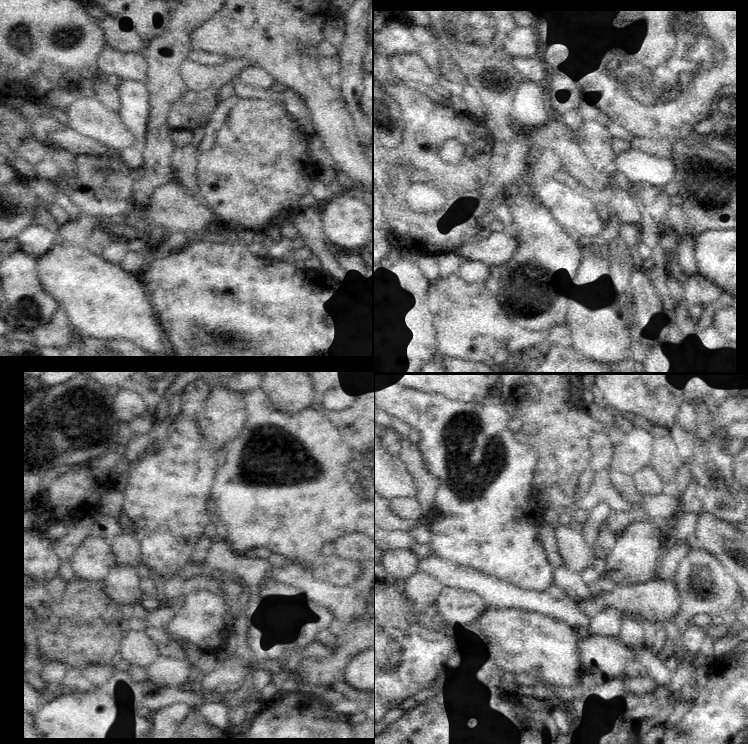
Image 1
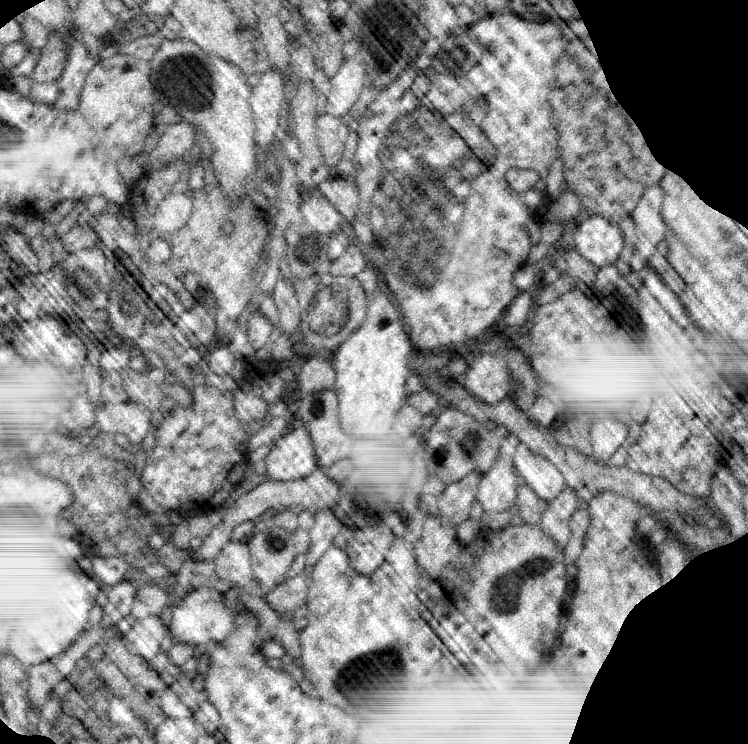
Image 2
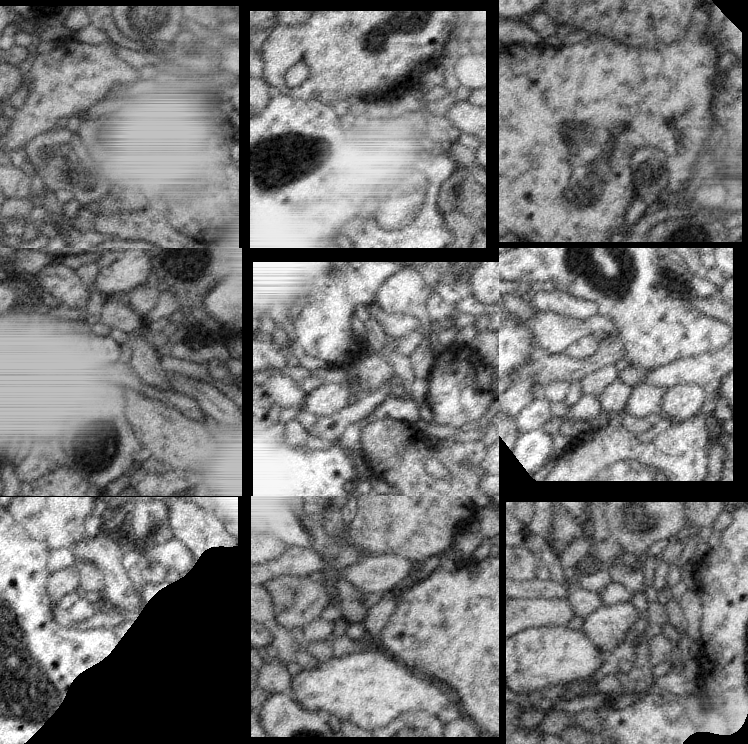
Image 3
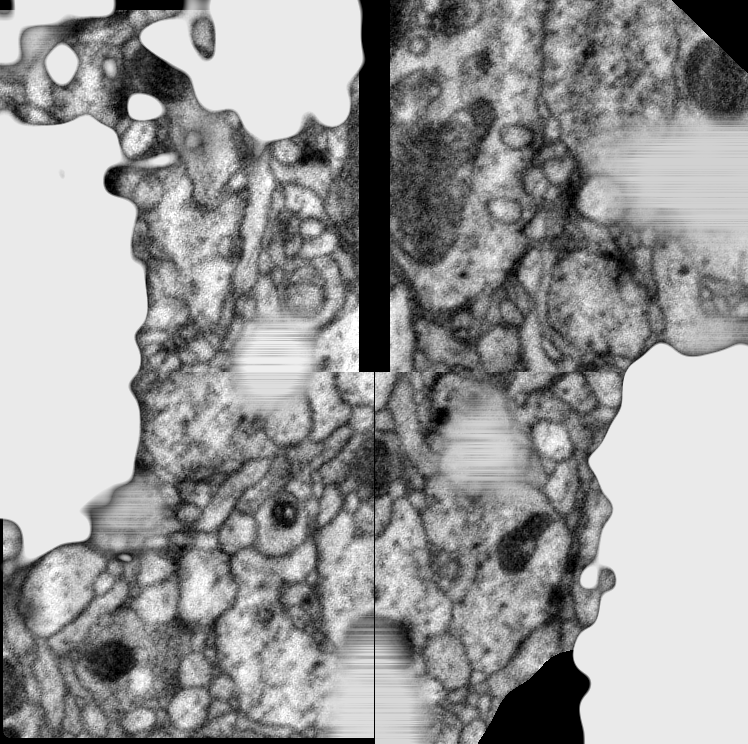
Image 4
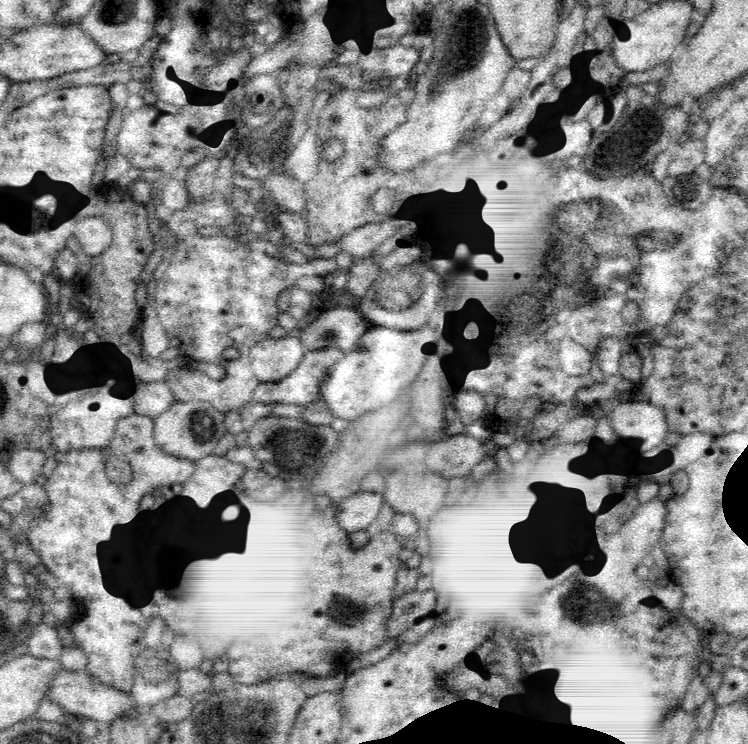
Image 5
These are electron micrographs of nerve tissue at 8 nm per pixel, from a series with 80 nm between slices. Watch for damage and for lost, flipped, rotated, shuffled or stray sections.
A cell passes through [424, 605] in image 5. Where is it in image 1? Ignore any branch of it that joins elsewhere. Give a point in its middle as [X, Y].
[125, 66]

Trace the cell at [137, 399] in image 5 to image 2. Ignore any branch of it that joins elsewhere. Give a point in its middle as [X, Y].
[233, 565]

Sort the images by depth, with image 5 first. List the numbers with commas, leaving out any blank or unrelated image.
5, 4, 2, 1, 3

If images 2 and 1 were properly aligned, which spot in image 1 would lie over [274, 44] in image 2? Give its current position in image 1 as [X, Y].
[617, 246]

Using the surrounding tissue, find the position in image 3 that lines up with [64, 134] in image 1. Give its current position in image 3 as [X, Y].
[465, 102]

